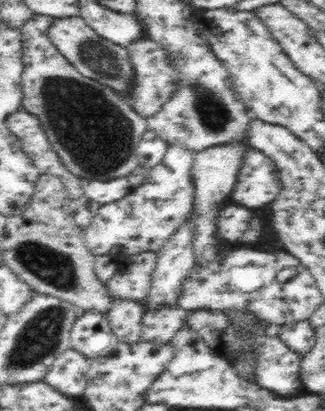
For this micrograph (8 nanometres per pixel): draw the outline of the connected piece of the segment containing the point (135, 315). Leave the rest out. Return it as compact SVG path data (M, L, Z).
M114 300L106 318L119 342L135 344L141 341L142 318L146 312L143 302Z

